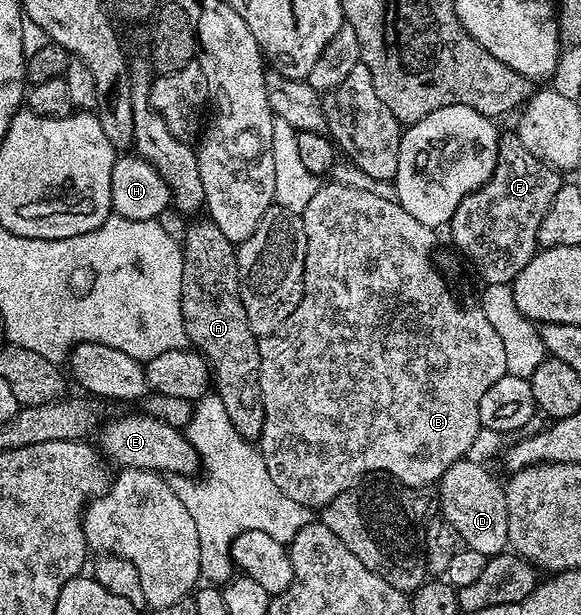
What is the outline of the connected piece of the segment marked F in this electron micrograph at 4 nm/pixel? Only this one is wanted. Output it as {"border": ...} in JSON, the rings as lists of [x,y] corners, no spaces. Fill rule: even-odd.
{"border":[[[514,133],[500,141],[500,160],[494,173],[478,188],[465,194],[452,215],[452,239],[465,257],[476,266],[485,284],[511,285],[538,252],[538,225],[562,186],[561,172],[543,163]]]}

